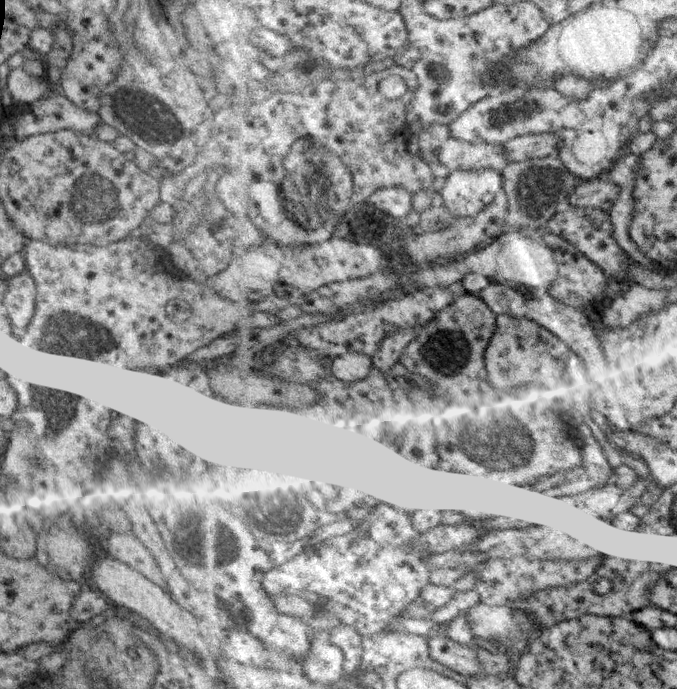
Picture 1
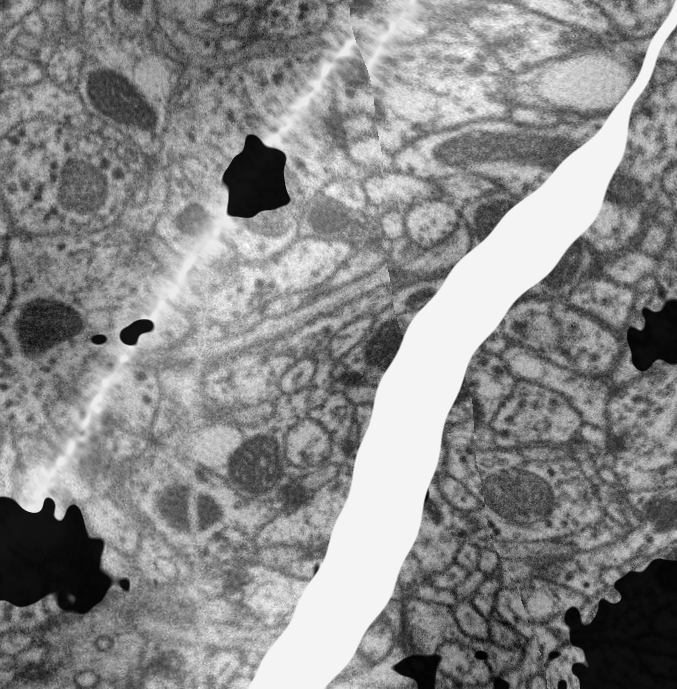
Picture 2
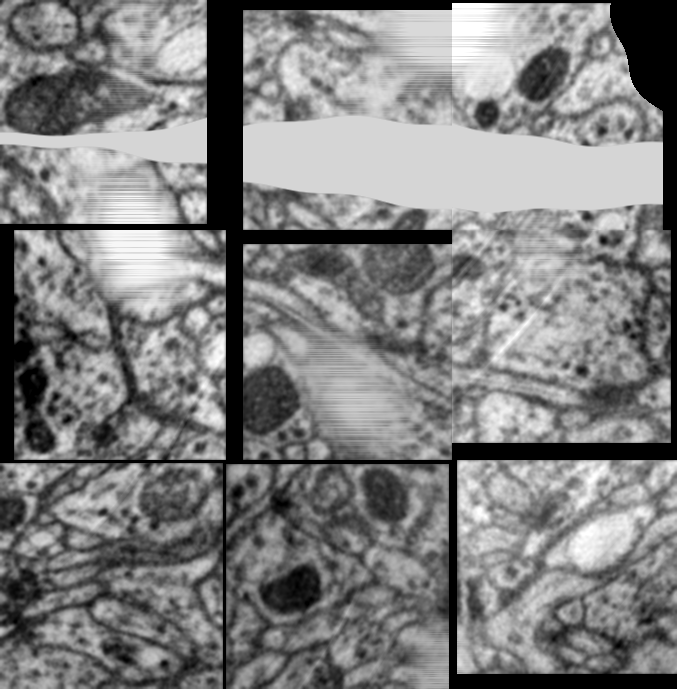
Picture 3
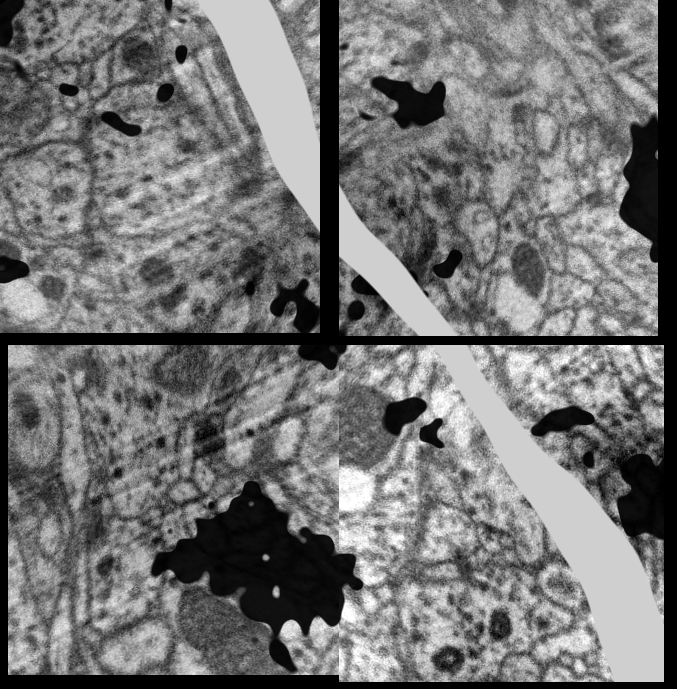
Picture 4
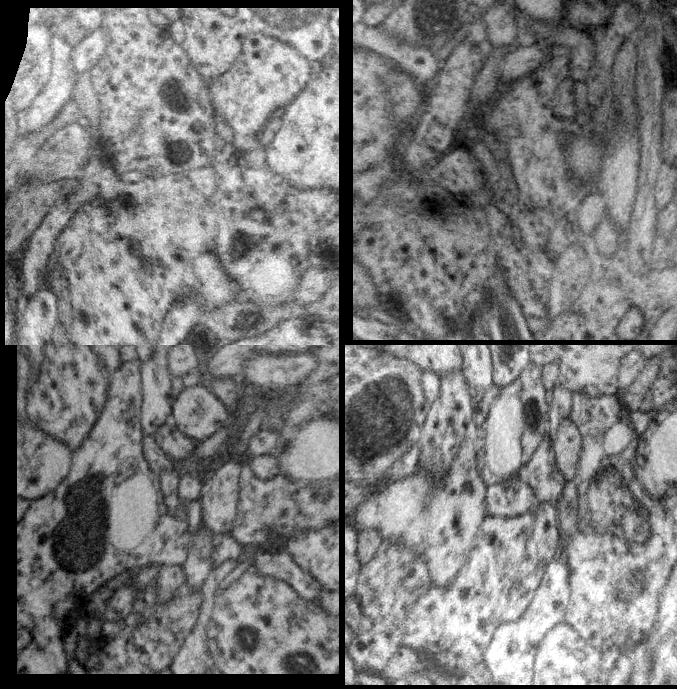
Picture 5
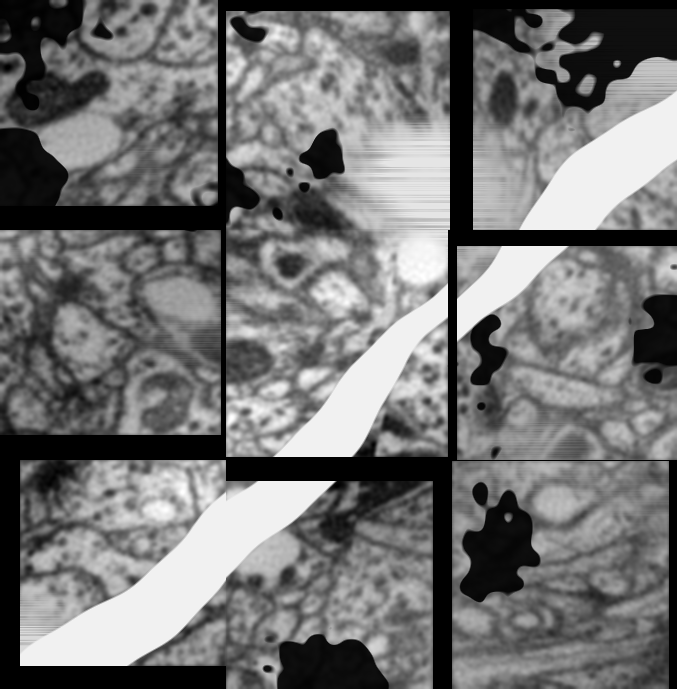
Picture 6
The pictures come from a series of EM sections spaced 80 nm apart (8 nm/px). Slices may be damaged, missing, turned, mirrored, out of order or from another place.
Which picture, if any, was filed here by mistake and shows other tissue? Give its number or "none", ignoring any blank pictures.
none

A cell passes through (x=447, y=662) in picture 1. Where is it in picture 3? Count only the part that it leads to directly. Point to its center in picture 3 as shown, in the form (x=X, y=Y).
(x=247, y=677)

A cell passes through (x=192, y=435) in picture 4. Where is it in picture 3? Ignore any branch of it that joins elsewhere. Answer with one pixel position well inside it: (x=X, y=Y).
(x=299, y=215)

